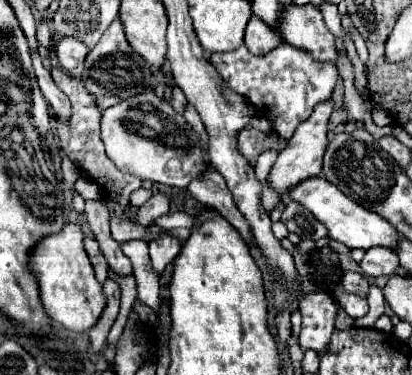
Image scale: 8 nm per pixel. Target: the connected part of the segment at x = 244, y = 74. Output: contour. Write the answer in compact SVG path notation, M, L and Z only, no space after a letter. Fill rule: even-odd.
M281 43L267 55L251 55L245 45L237 51L225 51L221 55L209 55L209 63L219 71L227 89L249 99L259 117L271 121L275 133L283 139L291 139L295 127L303 123L317 103L329 101L333 87L339 79L333 63L315 61L309 53Z

